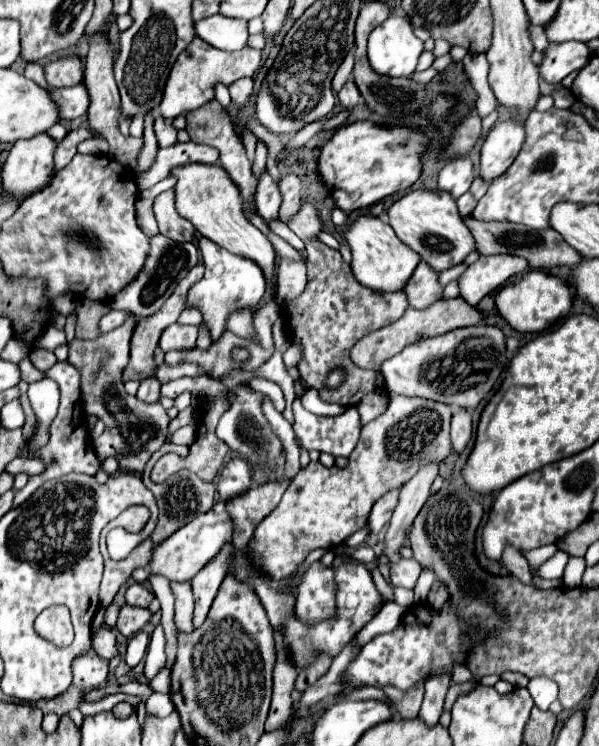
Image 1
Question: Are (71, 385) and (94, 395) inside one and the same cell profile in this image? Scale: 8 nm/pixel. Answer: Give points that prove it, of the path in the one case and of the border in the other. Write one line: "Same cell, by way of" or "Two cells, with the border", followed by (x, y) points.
Two cells, with the border (67, 361), (69, 361), (69, 364), (72, 364), (75, 368), (77, 368), (79, 374), (81, 375), (83, 407), (84, 413), (86, 413), (87, 415)

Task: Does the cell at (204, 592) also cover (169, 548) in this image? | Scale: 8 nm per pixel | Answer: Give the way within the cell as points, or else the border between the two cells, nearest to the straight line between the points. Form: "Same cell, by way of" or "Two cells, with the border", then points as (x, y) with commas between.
Two cells, with the border (190, 581), (209, 563), (209, 560), (212, 560), (219, 553), (219, 550), (221, 550), (221, 548), (226, 543), (232, 543)

